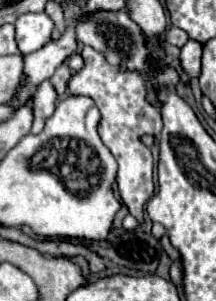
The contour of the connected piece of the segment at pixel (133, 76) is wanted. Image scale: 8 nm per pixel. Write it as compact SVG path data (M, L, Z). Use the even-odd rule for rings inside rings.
M82 49L84 57L84 69L74 73L68 89L72 95L86 95L92 97L96 107L102 113L100 121L100 137L104 145L110 149L110 153L118 161L118 191L122 201L126 203L128 211L142 221L144 217L144 205L154 193L152 183L152 153L150 149L140 141L142 135L160 135L162 119L158 109L146 99L146 81L140 71L126 71L122 67L114 67L106 61L106 57L94 49Z

